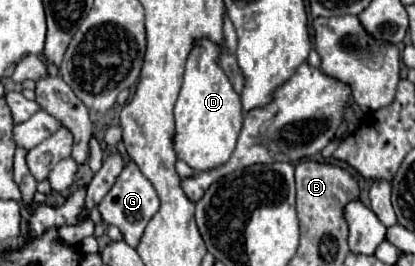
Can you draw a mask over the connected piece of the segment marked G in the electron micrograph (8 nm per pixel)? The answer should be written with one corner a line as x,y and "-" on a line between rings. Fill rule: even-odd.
130,161
126,163
124,171
120,173
120,177
116,179
114,187
108,191
108,195
98,203
98,209
100,209
100,215
102,215
102,221
106,225
116,225
122,235
124,235
124,241
130,245
130,247
136,247
142,233
144,233
144,227
146,223
152,219
152,215
158,211
160,207
160,201
158,201
158,195
152,187
152,183
142,175
142,171

